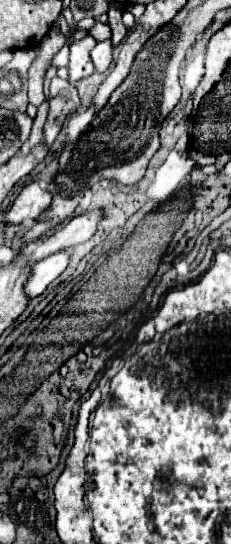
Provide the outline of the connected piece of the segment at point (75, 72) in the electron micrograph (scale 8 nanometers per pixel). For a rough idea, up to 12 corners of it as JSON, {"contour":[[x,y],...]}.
{"contour":[[89,36],[71,42],[67,66],[71,82],[95,72],[89,52],[97,44]]}

